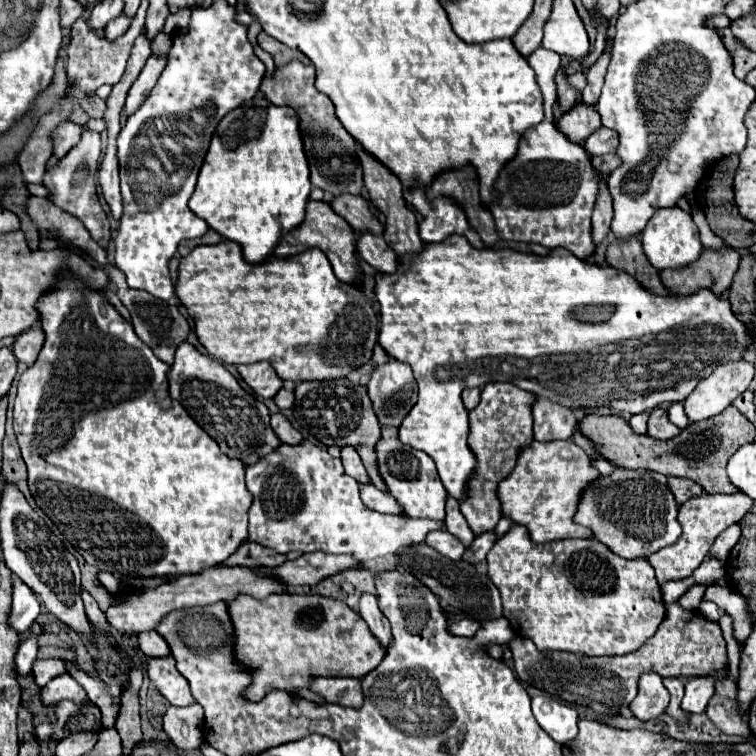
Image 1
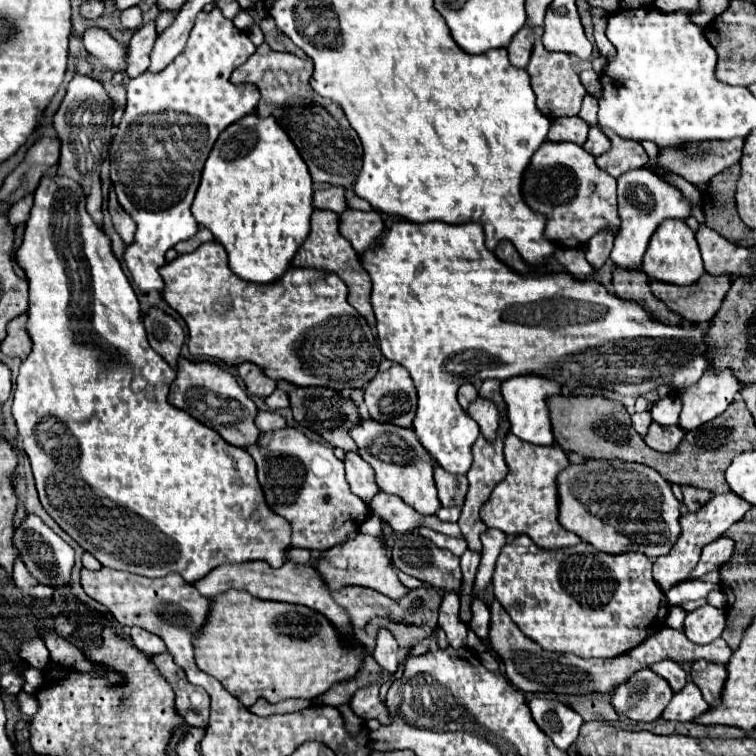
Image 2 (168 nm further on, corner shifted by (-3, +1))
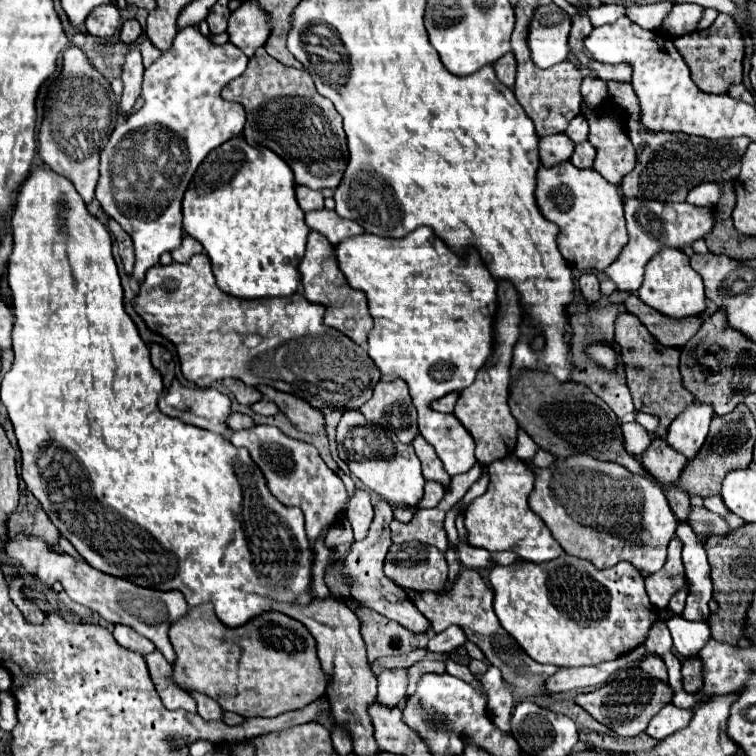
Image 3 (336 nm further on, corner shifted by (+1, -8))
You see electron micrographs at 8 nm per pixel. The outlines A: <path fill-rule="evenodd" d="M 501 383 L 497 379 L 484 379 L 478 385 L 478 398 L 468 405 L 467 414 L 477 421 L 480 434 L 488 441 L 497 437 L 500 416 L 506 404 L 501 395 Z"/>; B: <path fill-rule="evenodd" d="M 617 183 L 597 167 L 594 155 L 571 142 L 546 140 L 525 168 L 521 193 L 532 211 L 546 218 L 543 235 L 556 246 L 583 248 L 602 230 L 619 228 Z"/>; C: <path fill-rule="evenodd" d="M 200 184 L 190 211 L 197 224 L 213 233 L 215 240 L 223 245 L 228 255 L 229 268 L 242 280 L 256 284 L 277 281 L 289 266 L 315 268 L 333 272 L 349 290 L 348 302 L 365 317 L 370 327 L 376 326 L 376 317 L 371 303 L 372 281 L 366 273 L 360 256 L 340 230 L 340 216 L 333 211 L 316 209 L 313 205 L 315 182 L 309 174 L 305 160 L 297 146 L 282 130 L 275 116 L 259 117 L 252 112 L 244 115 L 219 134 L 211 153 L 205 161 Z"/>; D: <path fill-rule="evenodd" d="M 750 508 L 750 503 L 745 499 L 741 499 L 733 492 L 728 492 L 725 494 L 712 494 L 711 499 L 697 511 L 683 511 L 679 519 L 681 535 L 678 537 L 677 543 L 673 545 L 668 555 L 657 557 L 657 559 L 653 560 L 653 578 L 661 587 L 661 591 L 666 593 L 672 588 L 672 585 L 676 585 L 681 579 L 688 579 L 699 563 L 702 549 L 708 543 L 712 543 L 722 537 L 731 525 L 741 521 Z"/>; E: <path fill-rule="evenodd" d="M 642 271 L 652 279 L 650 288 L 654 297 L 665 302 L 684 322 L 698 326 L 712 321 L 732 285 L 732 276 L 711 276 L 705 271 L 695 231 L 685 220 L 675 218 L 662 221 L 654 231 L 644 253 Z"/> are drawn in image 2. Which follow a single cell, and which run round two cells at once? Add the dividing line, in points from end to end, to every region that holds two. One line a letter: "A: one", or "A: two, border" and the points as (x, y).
A: two, border (479, 397), (489, 398), (501, 412)
B: one
C: two, border (314, 208), (310, 214), (308, 234), (290, 260), (291, 265)
D: one
E: two, border (705, 271), (697, 280), (688, 285), (652, 280)

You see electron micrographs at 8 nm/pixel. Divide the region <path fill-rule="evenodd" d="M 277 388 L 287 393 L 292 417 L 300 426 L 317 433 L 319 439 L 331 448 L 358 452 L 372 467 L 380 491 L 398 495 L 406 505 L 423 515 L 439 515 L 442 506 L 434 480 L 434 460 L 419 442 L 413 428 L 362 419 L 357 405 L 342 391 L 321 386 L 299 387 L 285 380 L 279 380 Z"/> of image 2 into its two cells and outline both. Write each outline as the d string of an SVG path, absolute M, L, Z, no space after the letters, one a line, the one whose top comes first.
M279 380L277 388L287 393L293 411L292 417L300 426L317 433L319 439L331 448L340 447L343 451L358 452L357 442L350 437L349 431L360 425L362 418L357 405L349 397L345 397L342 391L321 386L299 387L285 380Z
M363 418L360 425L350 429L349 435L357 442L359 455L372 467L380 491L398 495L406 505L423 515L439 515L442 506L434 480L434 460L419 442L413 428Z

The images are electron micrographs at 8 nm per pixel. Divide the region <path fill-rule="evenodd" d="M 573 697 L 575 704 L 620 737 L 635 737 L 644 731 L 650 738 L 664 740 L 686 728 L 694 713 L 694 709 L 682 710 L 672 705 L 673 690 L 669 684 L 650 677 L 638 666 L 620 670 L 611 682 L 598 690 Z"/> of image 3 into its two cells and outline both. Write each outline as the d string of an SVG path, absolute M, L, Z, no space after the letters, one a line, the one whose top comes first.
M634 666L617 672L615 678L602 688L573 697L575 704L601 725L613 730L613 733L620 737L635 737L646 730L650 720L659 713L662 706L672 702L673 690L668 683L657 681L657 678L650 677L644 670Z
M669 703L661 707L659 713L650 720L646 734L655 740L664 740L682 728L686 728L694 713L694 709L681 709Z

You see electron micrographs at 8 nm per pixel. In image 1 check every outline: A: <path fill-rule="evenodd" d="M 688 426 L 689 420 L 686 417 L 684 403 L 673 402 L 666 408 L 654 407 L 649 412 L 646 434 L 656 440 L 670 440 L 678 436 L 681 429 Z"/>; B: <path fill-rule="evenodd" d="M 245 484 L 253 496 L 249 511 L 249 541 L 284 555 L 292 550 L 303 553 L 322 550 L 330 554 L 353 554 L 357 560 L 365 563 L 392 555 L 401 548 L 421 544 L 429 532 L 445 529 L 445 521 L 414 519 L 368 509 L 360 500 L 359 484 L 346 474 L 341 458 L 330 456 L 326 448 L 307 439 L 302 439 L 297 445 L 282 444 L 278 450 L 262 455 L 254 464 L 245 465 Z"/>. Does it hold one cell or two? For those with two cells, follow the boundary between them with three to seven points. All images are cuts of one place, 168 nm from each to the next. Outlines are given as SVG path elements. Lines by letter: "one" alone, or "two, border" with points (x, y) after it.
A: two, border (666, 408), (666, 416), (681, 428)
B: one

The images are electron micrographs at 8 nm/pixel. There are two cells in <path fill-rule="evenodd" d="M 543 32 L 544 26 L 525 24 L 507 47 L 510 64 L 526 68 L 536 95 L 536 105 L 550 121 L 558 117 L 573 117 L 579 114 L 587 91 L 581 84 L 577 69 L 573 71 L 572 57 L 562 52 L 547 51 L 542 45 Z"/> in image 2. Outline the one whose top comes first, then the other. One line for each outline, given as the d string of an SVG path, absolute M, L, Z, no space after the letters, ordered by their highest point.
M525 24L518 33L513 36L507 51L510 64L517 68L526 68L532 55L534 42L542 40L544 26L531 26Z
M542 40L534 42L529 64L526 66L531 87L536 95L536 105L550 121L558 117L573 117L579 114L587 91L581 84L577 69L573 71L573 61L569 54L551 52L542 45Z

